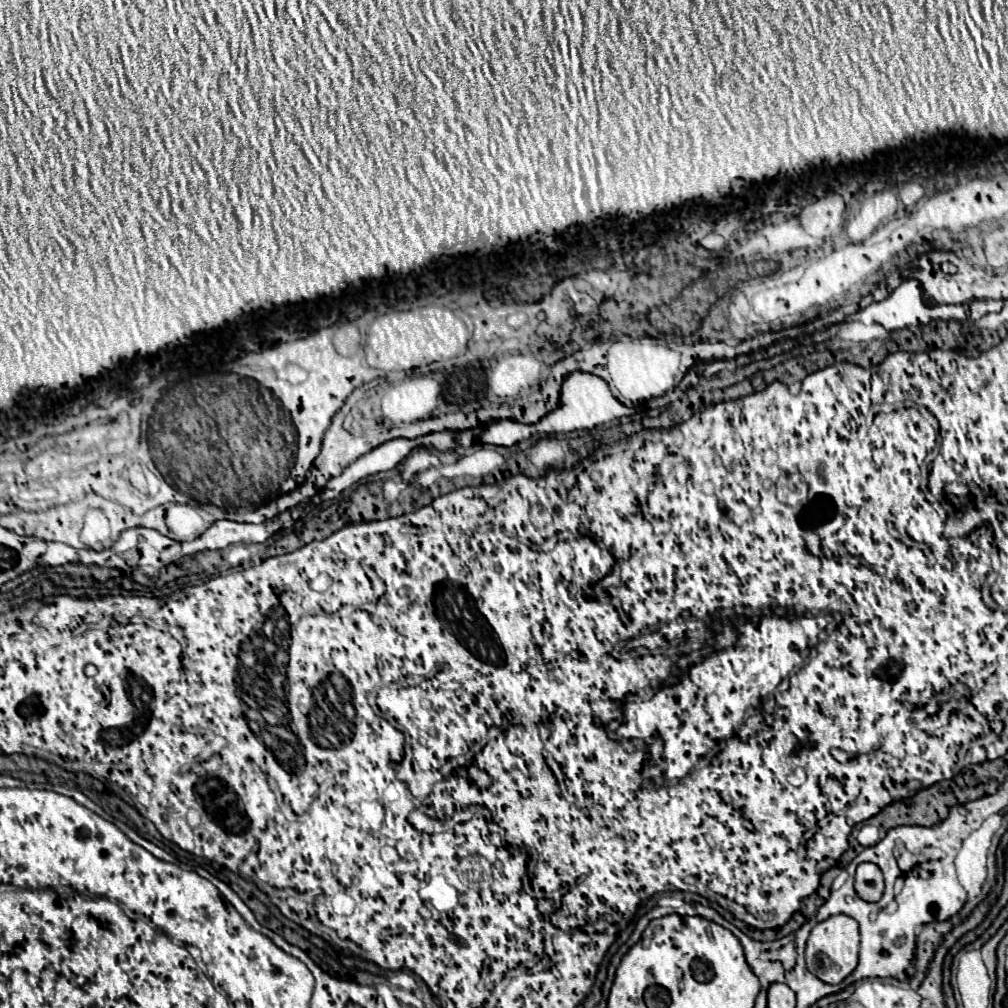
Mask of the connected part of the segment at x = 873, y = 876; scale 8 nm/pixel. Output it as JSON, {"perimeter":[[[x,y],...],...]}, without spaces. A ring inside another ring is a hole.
{"perimeter":[[[860,863],[854,875],[856,883],[856,893],[864,899],[864,901],[878,901],[884,893],[884,875],[880,871],[880,867],[876,867],[874,863]]]}

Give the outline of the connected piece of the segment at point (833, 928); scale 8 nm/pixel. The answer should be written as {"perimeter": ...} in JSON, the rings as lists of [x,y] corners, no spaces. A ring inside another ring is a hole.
{"perimeter":[[[844,913],[832,915],[816,923],[816,927],[810,931],[810,937],[806,941],[806,965],[810,973],[814,973],[824,983],[832,983],[832,985],[842,983],[858,965],[858,943],[860,943],[858,923]]]}

